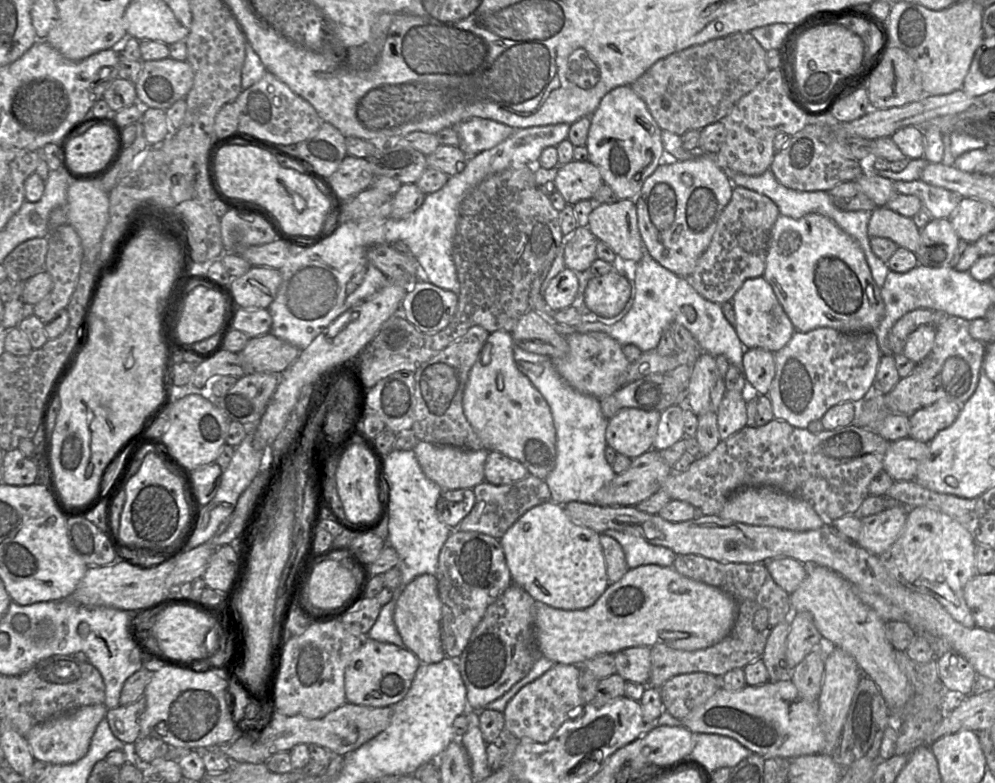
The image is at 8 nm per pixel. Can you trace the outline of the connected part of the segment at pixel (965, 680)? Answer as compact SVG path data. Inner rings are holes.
M948 650L935 656L935 659L938 676L947 690L963 695L973 692L977 673L964 657L953 650Z

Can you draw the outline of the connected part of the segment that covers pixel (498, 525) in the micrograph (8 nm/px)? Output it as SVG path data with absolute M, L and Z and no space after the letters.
M530 474L522 480L505 485L493 485L483 481L472 490L475 495L475 505L459 523L458 530L476 531L498 540L525 512L551 500L551 492L546 482Z

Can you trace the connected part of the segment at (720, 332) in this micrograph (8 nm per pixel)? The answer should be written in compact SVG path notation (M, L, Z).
M645 247L643 257L635 265L634 286L635 296L632 307L618 322L606 324L601 321L583 321L576 326L553 323L556 332L563 336L572 333L604 332L622 346L633 344L642 352L647 352L657 347L665 329L670 328L673 323L678 323L693 335L703 352L714 357L724 355L730 364L743 373L745 348L735 327L725 318L721 305L701 296L688 278L678 276L661 266L649 255Z

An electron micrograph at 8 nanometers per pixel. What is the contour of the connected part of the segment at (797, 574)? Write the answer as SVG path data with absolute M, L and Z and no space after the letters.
M788 557L765 561L765 566L773 580L789 595L793 593L806 577L806 565Z

